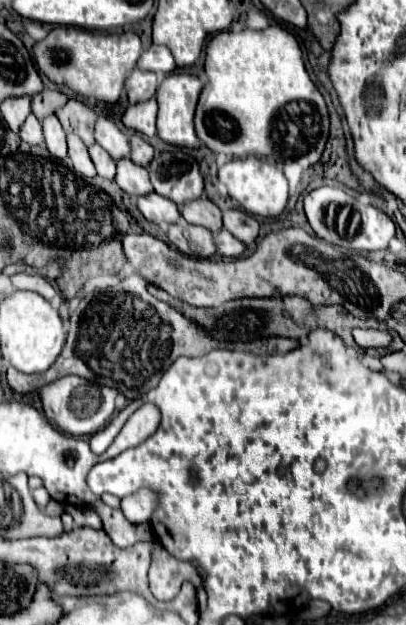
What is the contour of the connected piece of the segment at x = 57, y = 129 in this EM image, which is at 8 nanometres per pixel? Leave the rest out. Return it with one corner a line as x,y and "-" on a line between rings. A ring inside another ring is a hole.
49,116
43,120
43,134
45,134
45,144
51,156
57,160
65,160
67,158
67,140
65,140
65,132
57,116

